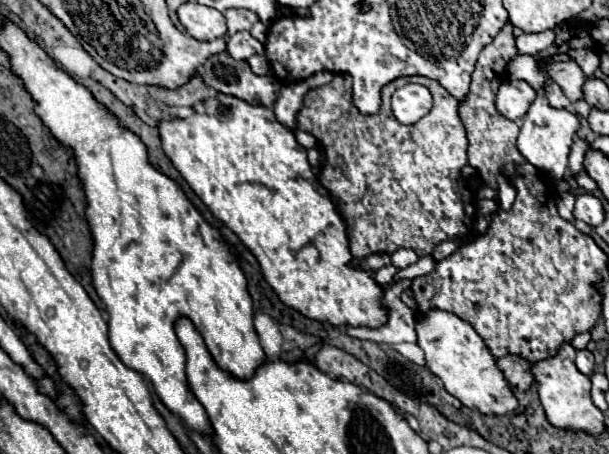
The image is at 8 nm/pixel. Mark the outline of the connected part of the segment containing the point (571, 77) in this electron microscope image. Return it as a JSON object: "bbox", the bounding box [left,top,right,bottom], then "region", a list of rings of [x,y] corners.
{"bbox":[539,60,587,102],"region":[[[545,60],[539,62],[541,70],[545,74],[549,74],[563,90],[563,94],[571,100],[571,102],[577,102],[577,100],[583,100],[583,84],[587,80],[587,76],[583,74],[583,70],[579,68],[577,62],[553,62],[553,64],[545,64]]]}

